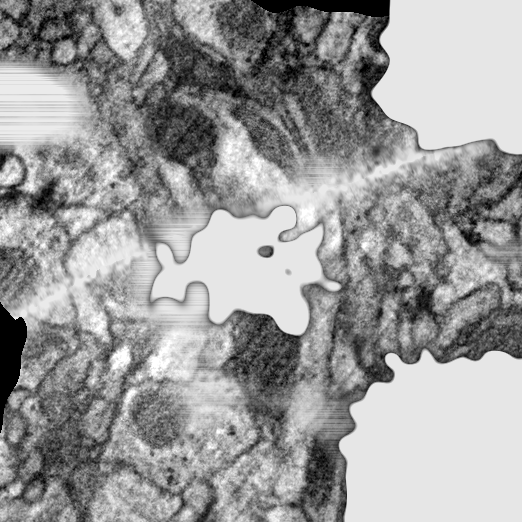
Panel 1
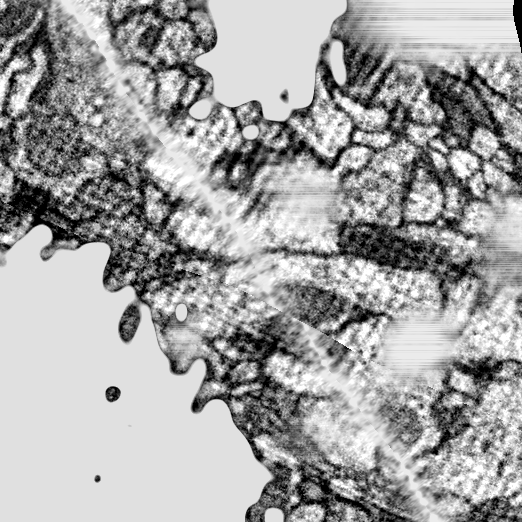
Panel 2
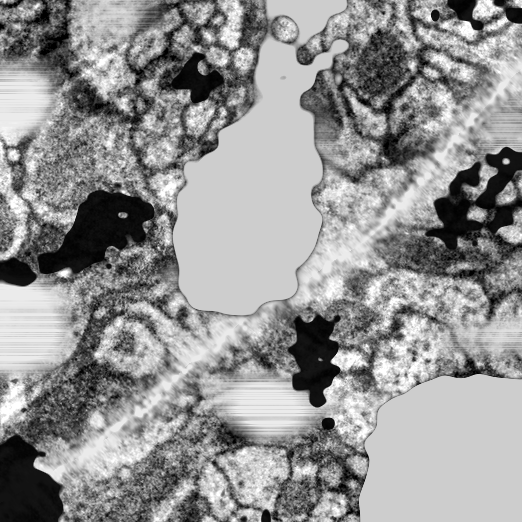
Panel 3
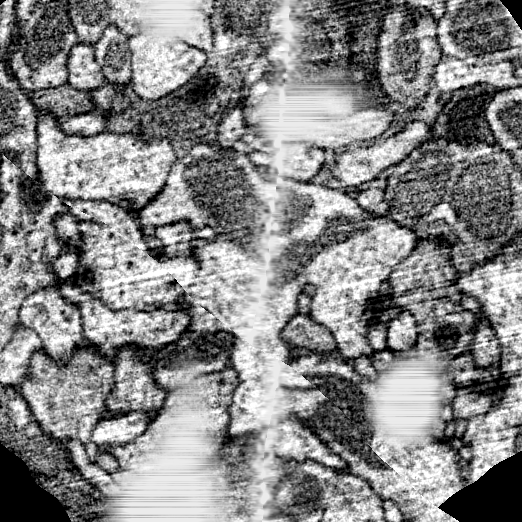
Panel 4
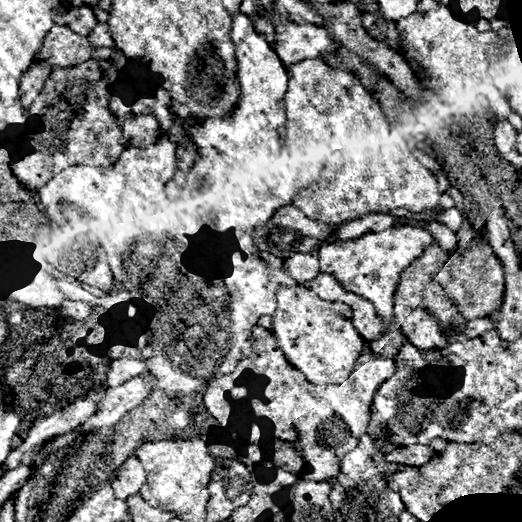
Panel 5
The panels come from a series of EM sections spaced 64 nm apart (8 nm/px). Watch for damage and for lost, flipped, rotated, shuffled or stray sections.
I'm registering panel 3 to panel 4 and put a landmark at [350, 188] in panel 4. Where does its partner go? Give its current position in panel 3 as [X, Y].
[167, 262]

